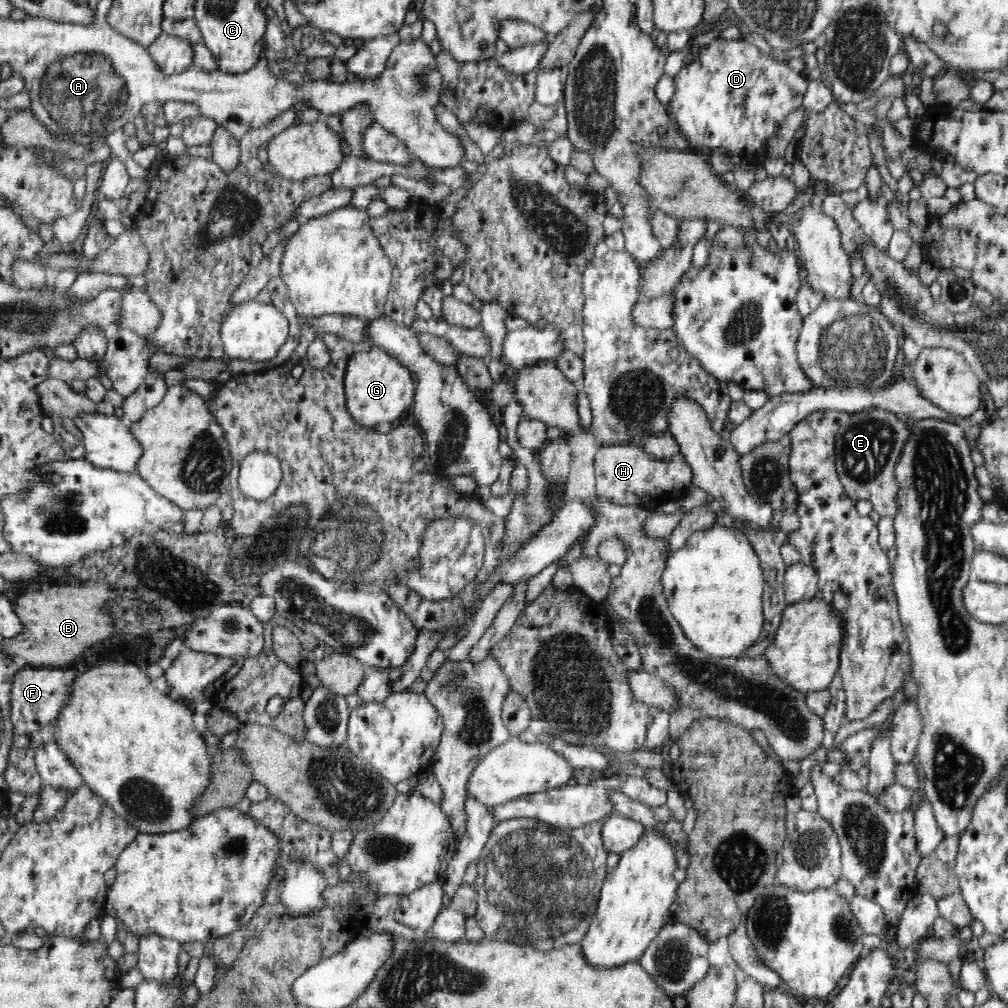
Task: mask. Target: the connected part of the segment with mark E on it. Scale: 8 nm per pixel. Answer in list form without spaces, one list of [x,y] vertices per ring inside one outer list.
[[[878,407],[852,413],[836,433],[835,453],[836,470],[844,490],[855,501],[869,500],[882,516],[895,518],[898,512],[898,492],[900,481],[896,477],[896,466],[902,458],[904,446],[912,436],[910,422],[901,415]]]

